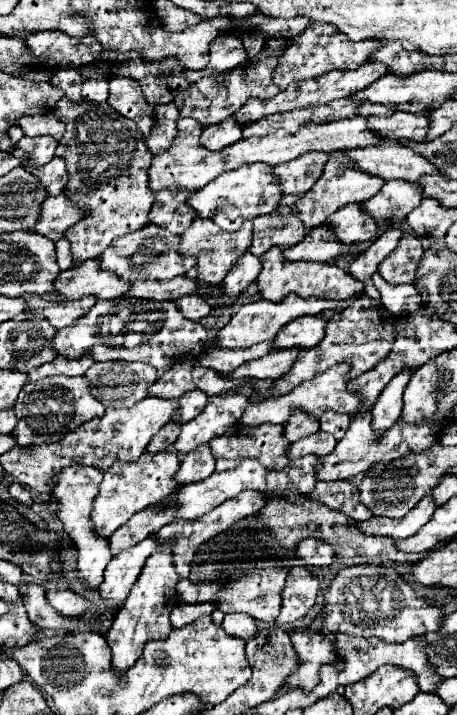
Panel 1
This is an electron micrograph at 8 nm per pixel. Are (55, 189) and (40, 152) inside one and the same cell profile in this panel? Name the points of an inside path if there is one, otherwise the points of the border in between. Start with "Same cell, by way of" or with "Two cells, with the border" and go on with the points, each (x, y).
Two cells, with the border (30, 169), (43, 167), (43, 165), (49, 163), (49, 161), (51, 161), (51, 159), (53, 159), (53, 157), (55, 156)

